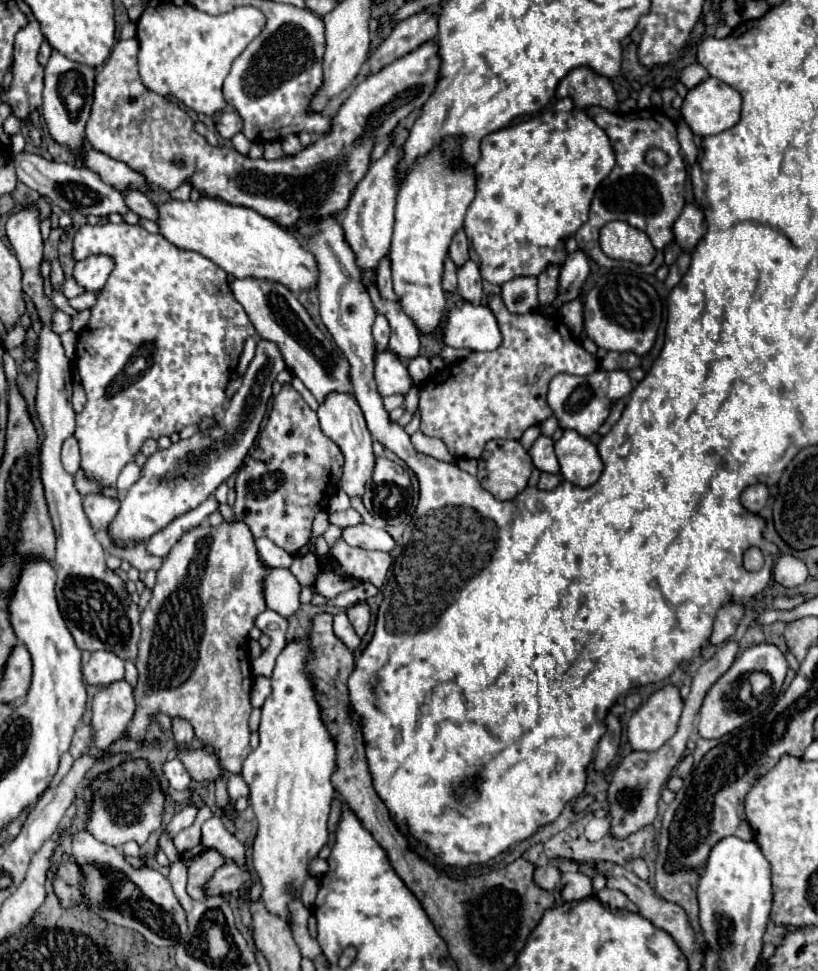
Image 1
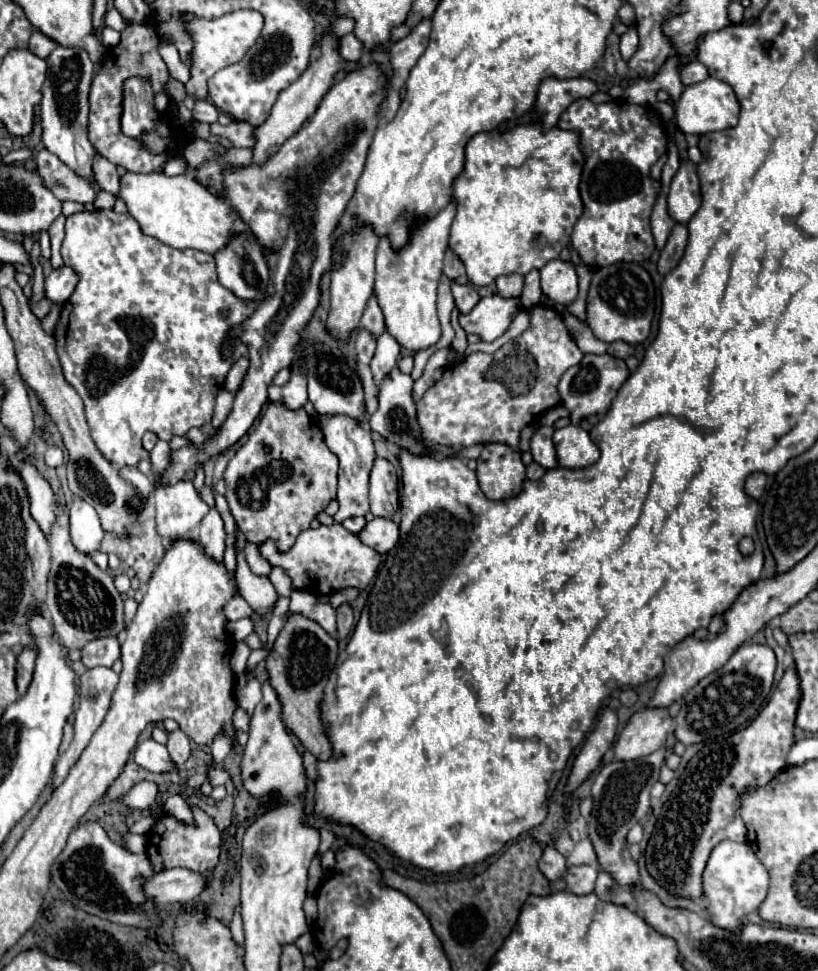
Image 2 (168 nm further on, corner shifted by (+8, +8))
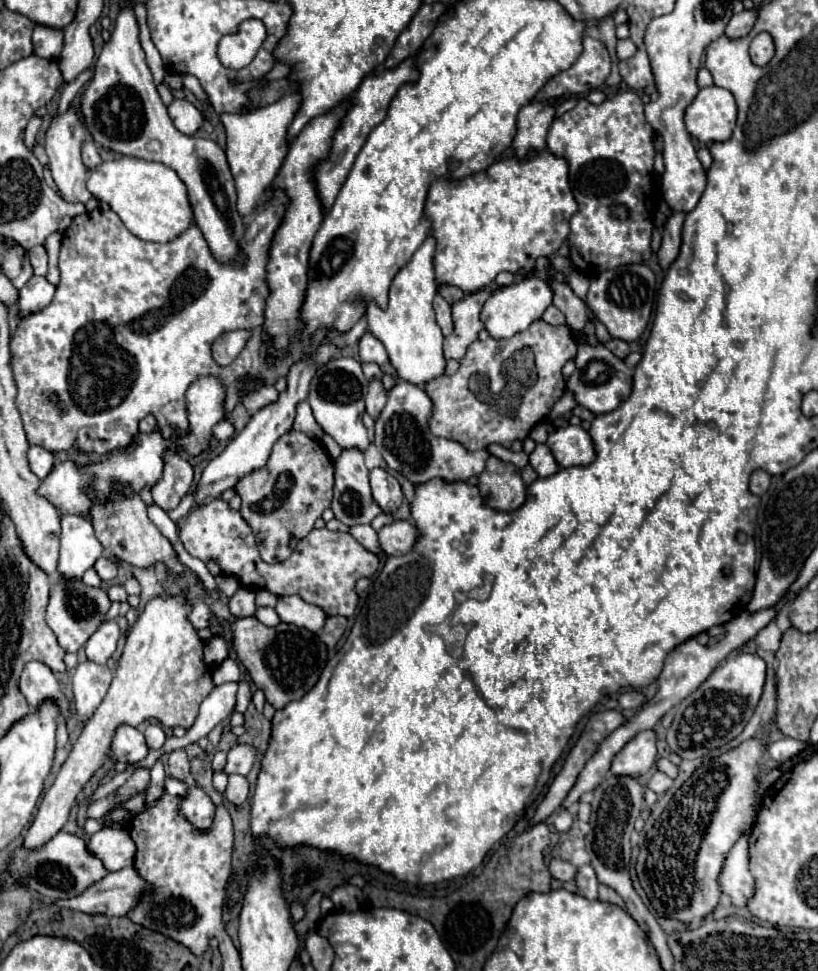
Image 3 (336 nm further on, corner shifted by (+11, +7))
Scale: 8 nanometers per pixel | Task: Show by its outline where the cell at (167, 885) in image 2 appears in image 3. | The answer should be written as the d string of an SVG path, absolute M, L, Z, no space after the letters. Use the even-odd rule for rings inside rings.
M129 866L103 876L73 898L53 900L53 904L85 914L125 916L129 906L133 906L133 898L137 898L137 890L141 890L141 878L137 878L137 874L133 874L133 866Z

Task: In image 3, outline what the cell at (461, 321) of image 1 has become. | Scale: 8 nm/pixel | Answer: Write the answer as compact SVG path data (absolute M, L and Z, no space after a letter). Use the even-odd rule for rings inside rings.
M537 276L525 278L517 284L505 286L497 292L493 292L481 312L481 320L485 322L485 328L491 338L511 338L513 334L527 330L533 322L541 320L543 312L553 304L553 288L547 280L541 280Z

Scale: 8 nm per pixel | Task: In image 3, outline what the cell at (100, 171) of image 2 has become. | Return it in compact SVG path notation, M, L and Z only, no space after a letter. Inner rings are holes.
M87 138L87 140L83 142L81 158L83 158L83 164L85 164L87 168L93 168L93 166L97 166L97 162L101 162L101 156L99 156L99 152L97 152L97 146L95 146L95 142L93 142L91 138Z

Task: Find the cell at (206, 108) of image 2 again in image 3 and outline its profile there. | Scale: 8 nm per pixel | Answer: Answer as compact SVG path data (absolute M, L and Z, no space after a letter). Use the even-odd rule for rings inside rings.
M173 100L169 106L167 106L167 112L173 120L173 124L177 126L177 130L181 130L183 134L191 136L195 134L201 126L203 126L203 116L201 112L187 100Z

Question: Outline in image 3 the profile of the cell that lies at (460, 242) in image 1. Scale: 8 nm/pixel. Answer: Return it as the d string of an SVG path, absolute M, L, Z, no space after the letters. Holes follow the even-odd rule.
M441 286L441 288L439 288L439 294L441 294L449 304L459 302L459 300L465 298L465 292L463 292L461 288L455 288L455 286Z

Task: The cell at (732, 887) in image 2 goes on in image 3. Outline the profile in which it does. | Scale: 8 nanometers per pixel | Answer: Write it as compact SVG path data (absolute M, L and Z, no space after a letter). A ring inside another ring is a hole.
M741 838L725 858L721 872L721 890L731 896L735 906L745 906L749 894L753 894L753 876L749 872L749 842Z

